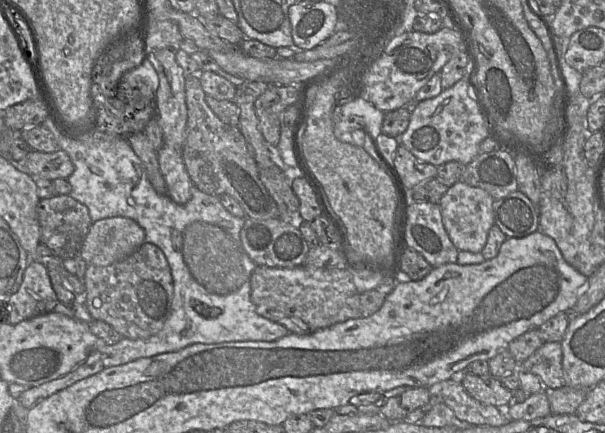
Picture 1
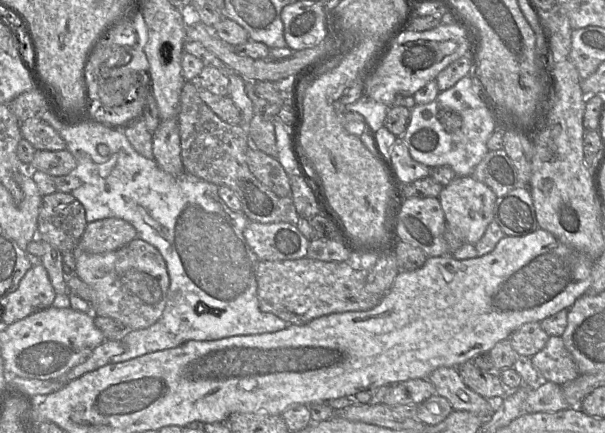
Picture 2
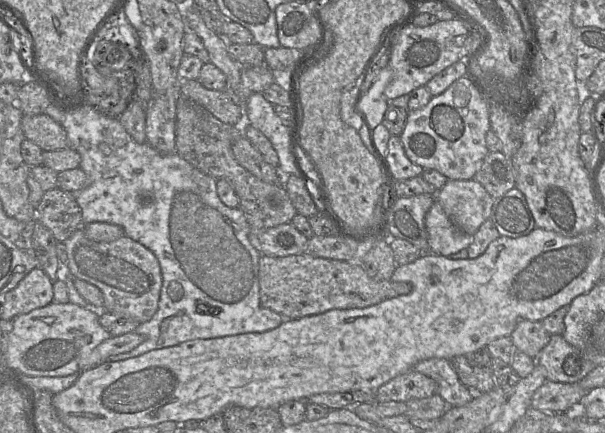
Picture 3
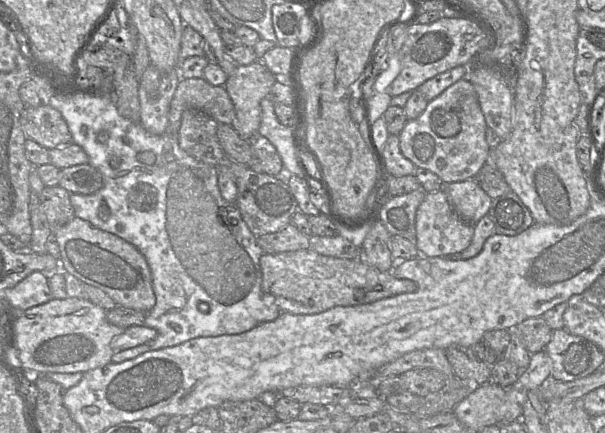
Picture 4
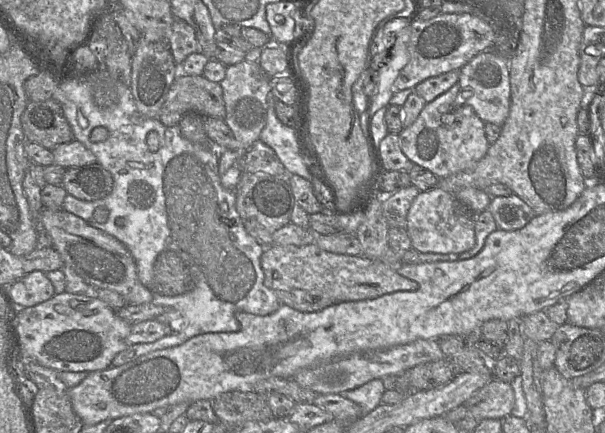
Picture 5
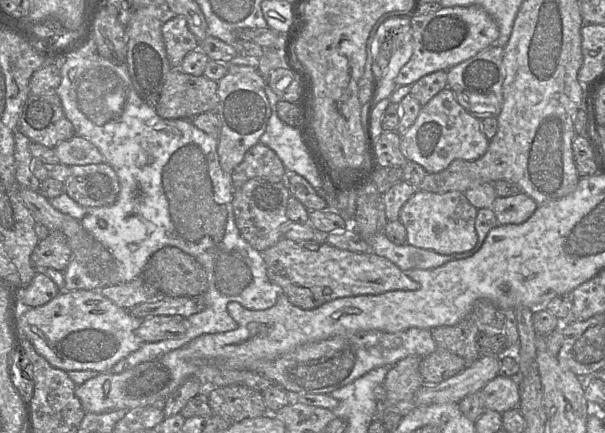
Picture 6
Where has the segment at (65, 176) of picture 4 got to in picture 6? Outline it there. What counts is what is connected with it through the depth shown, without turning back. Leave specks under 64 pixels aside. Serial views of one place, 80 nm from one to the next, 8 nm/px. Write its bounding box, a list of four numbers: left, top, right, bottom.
[63,162,120,207]

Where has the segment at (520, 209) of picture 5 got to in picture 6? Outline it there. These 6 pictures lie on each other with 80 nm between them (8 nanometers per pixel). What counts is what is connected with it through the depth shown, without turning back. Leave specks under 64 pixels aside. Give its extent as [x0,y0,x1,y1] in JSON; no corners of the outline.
[491,193,539,225]

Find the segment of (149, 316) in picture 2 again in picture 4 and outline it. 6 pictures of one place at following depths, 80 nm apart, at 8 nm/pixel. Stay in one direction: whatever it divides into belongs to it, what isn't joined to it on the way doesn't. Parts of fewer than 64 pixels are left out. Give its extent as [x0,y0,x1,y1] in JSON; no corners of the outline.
[53,217,156,312]

